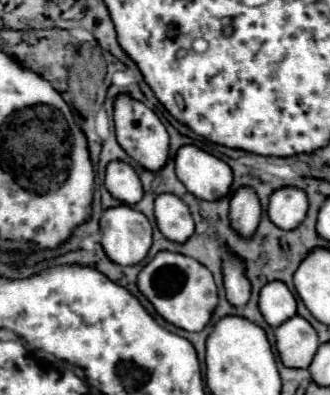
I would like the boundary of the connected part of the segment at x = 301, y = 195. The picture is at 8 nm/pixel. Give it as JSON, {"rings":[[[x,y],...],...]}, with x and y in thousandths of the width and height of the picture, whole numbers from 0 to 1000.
{"rings":[[[858,473],[821,494],[809,544],[858,585],[912,570],[930,539],[930,494],[900,473]]]}

